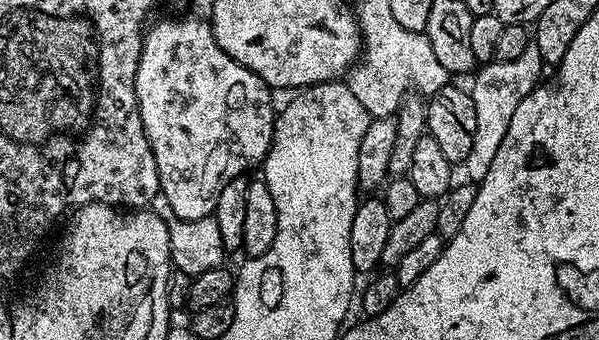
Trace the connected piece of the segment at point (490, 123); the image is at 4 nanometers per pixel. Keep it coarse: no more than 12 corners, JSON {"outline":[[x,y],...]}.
{"outline":[[531,42],[512,62],[473,73],[476,106],[464,171],[482,180],[508,134],[516,106],[543,79]]}

